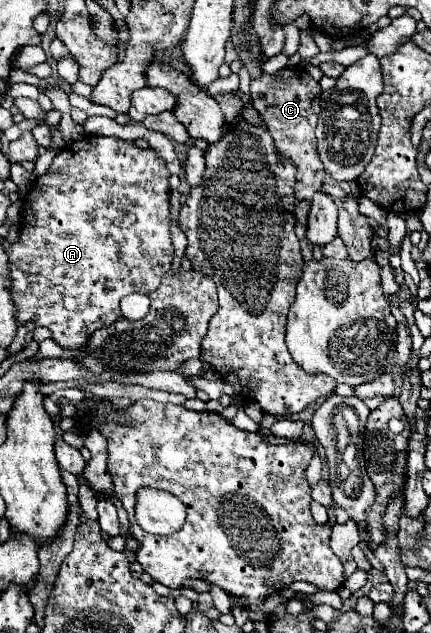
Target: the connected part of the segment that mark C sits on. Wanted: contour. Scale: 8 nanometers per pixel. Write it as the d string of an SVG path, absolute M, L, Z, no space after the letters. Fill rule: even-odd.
M284 68L276 74L262 74L250 84L254 108L264 118L268 132L272 132L278 156L292 160L296 166L296 184L294 196L296 202L308 200L322 188L326 178L326 170L316 152L316 136L314 128L320 116L320 84L300 68Z

